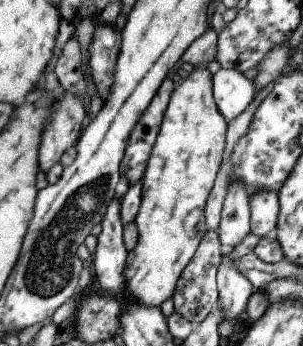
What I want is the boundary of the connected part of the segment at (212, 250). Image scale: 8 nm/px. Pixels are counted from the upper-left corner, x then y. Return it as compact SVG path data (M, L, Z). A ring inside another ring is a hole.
M207 231L200 245L198 245L192 261L178 279L177 288L172 297L174 299L174 311L178 311L182 317L193 325L204 321L212 311L214 304L218 302L217 273L224 252L225 249L222 247L220 239L218 239L217 231Z

